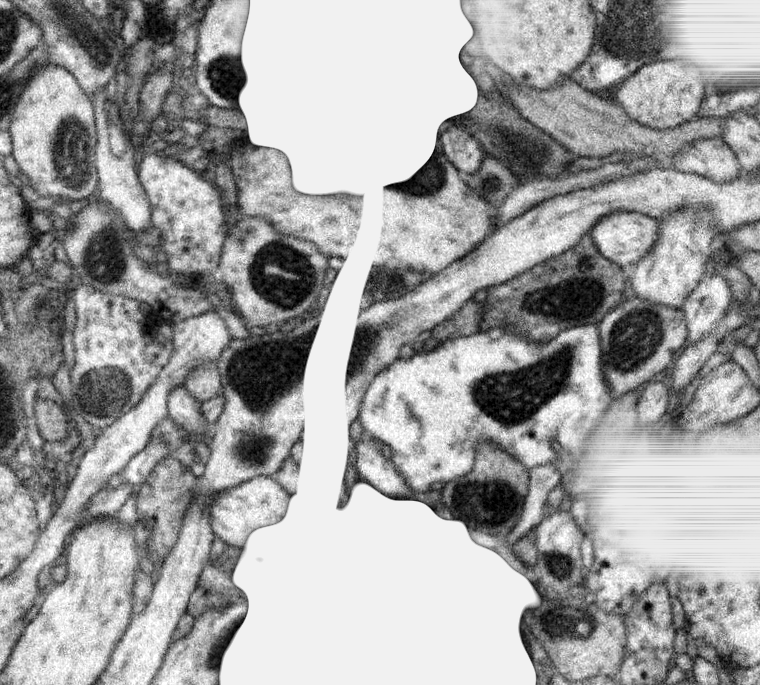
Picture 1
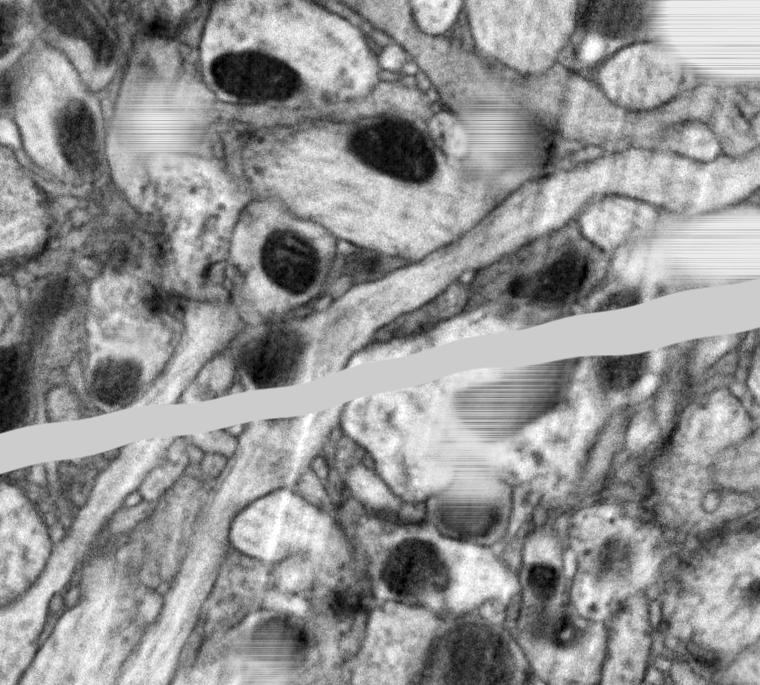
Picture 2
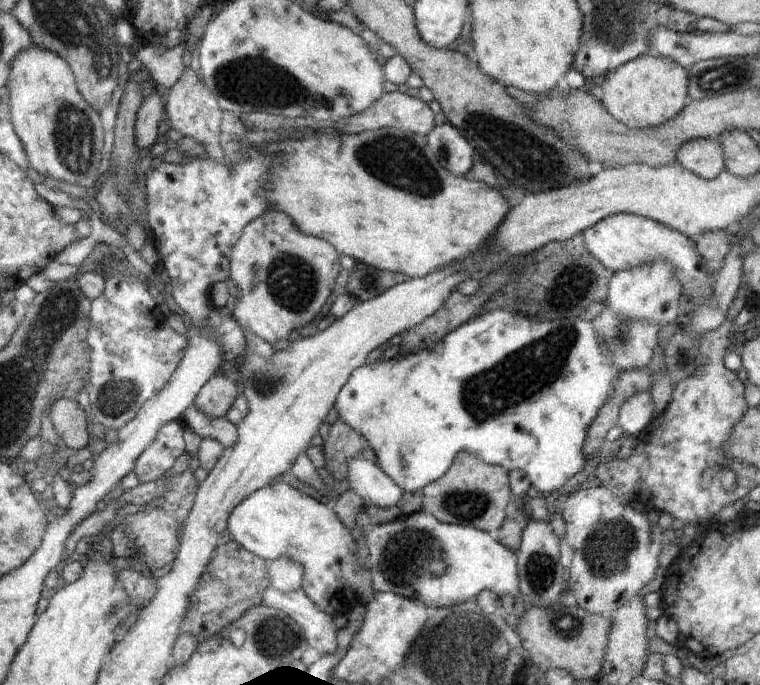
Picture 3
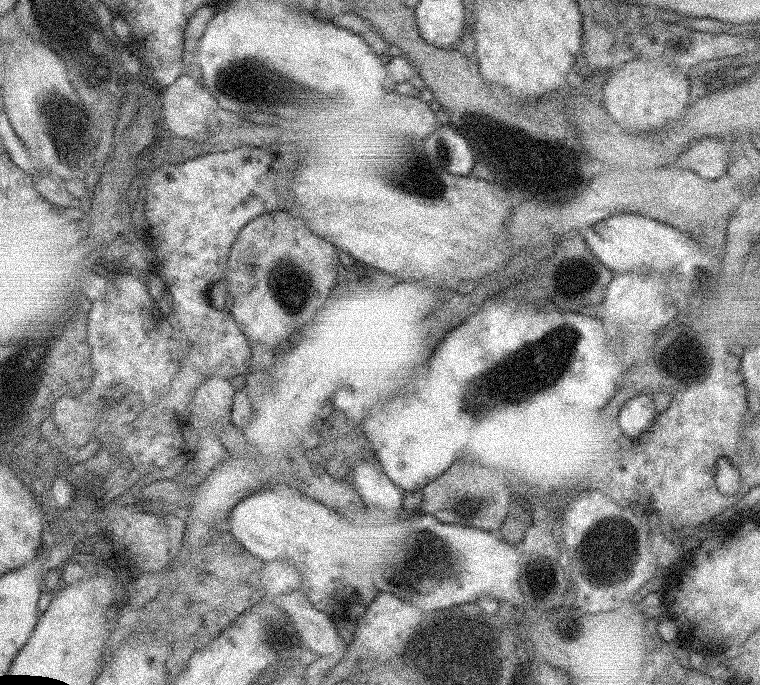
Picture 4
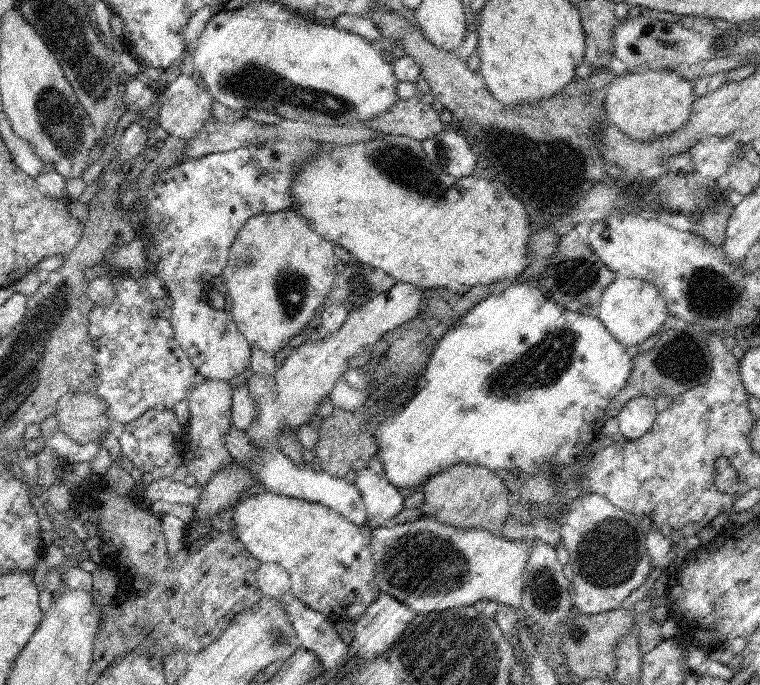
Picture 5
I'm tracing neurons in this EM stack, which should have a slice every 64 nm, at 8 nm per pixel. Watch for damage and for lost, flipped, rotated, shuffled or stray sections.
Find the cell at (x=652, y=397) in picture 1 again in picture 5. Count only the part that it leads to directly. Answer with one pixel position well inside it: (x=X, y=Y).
(x=637, y=420)

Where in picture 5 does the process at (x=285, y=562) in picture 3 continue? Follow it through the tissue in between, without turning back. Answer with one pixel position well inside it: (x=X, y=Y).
(x=273, y=580)

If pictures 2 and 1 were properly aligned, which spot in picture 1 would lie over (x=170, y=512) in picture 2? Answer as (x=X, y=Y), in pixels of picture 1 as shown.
(x=154, y=495)

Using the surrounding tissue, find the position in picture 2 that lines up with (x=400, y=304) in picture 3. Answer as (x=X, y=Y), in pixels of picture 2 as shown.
(x=397, y=289)

